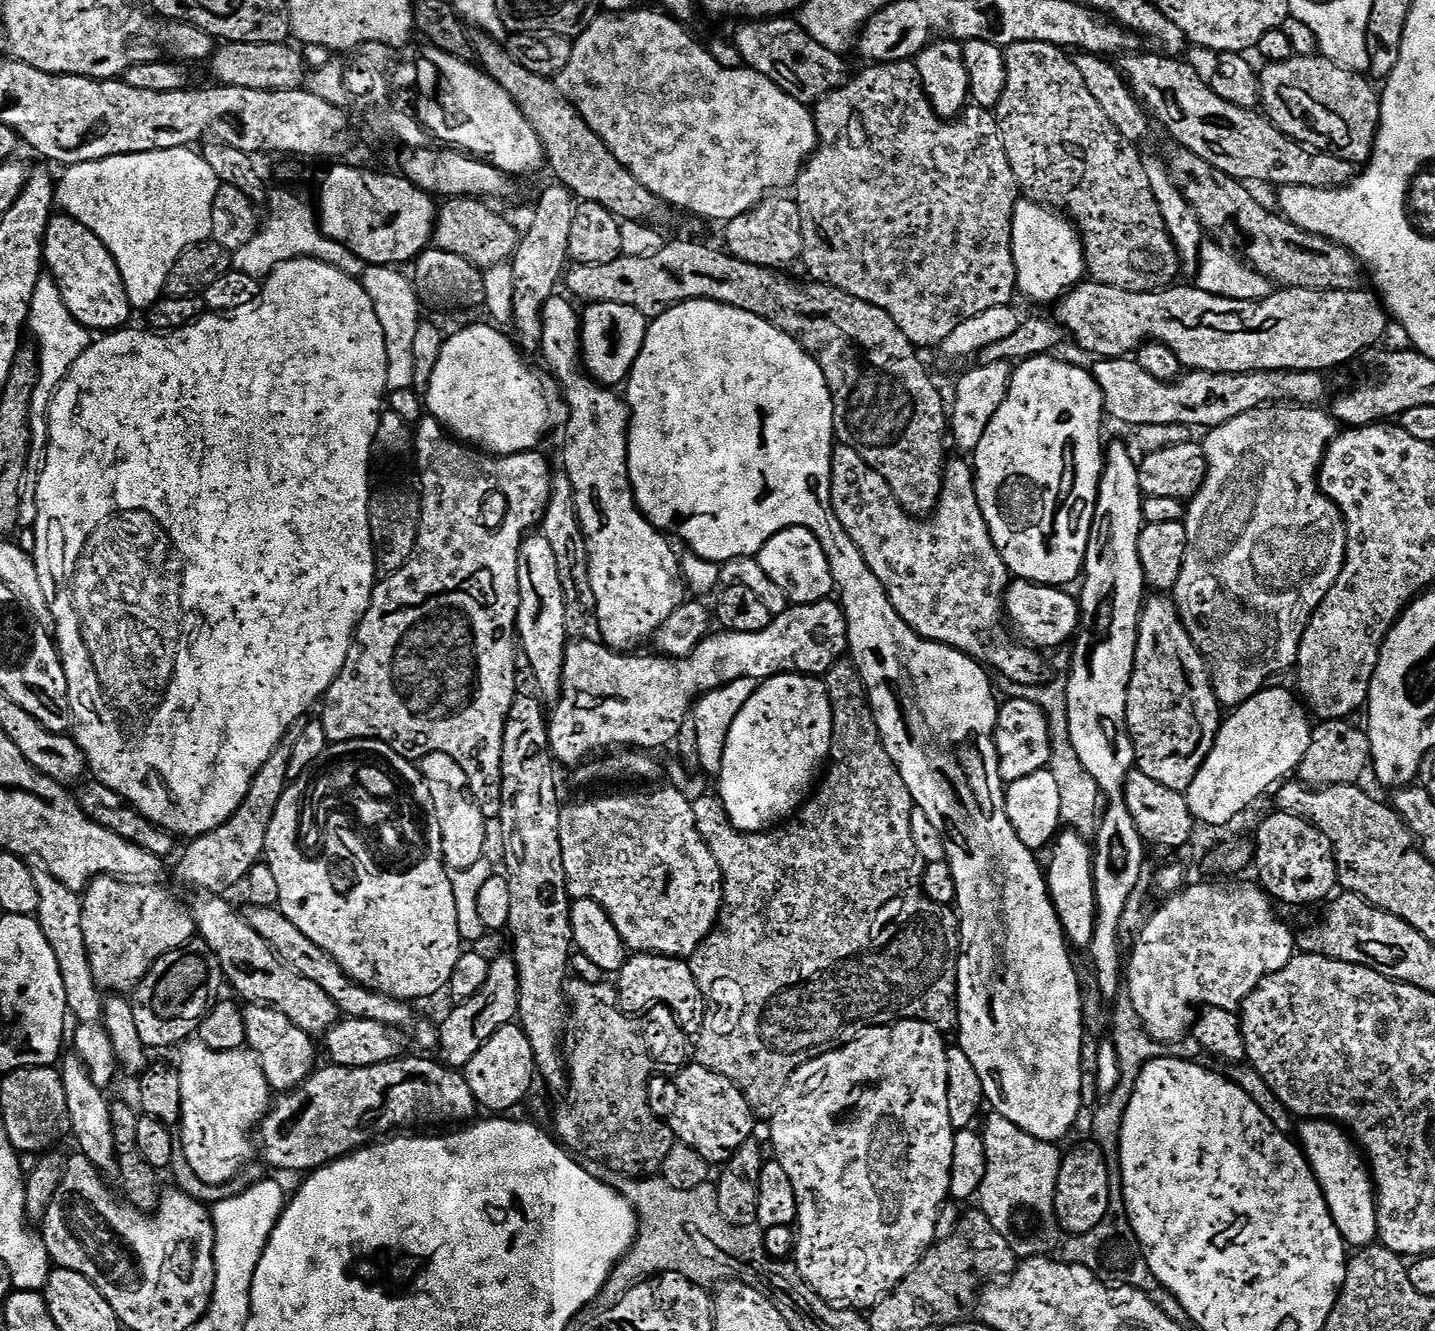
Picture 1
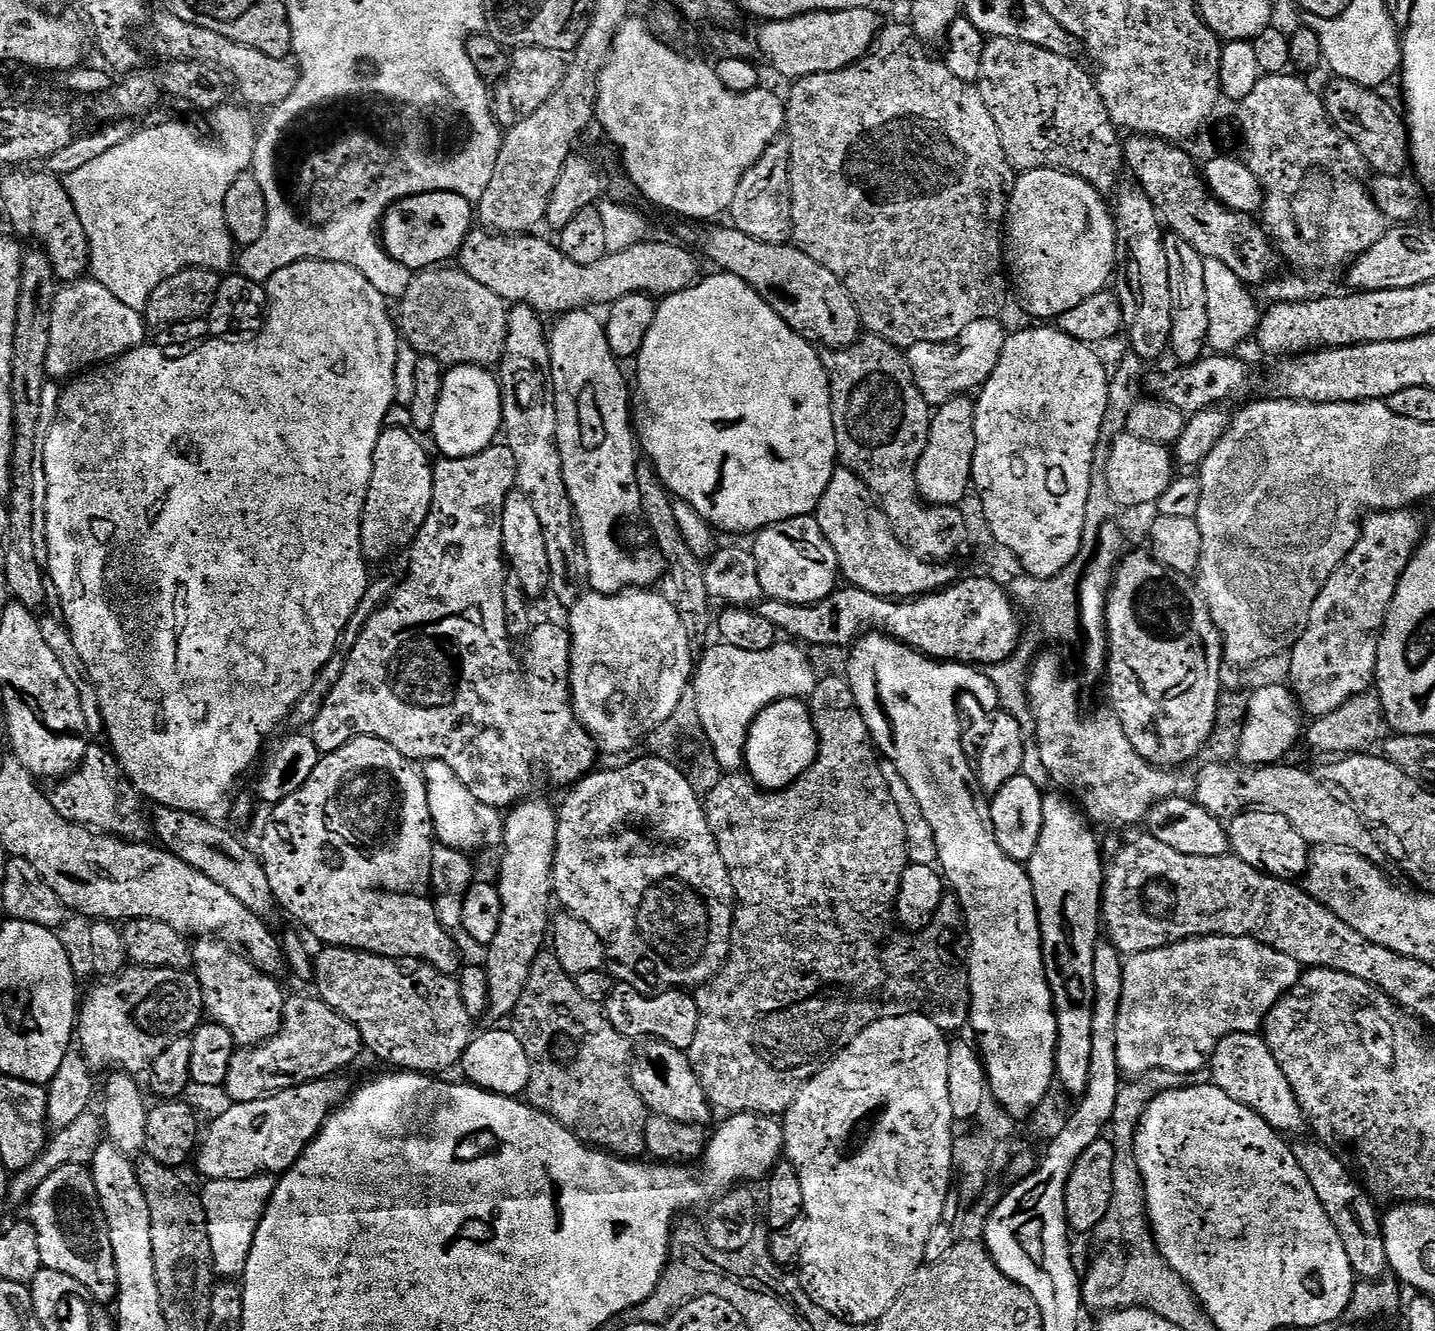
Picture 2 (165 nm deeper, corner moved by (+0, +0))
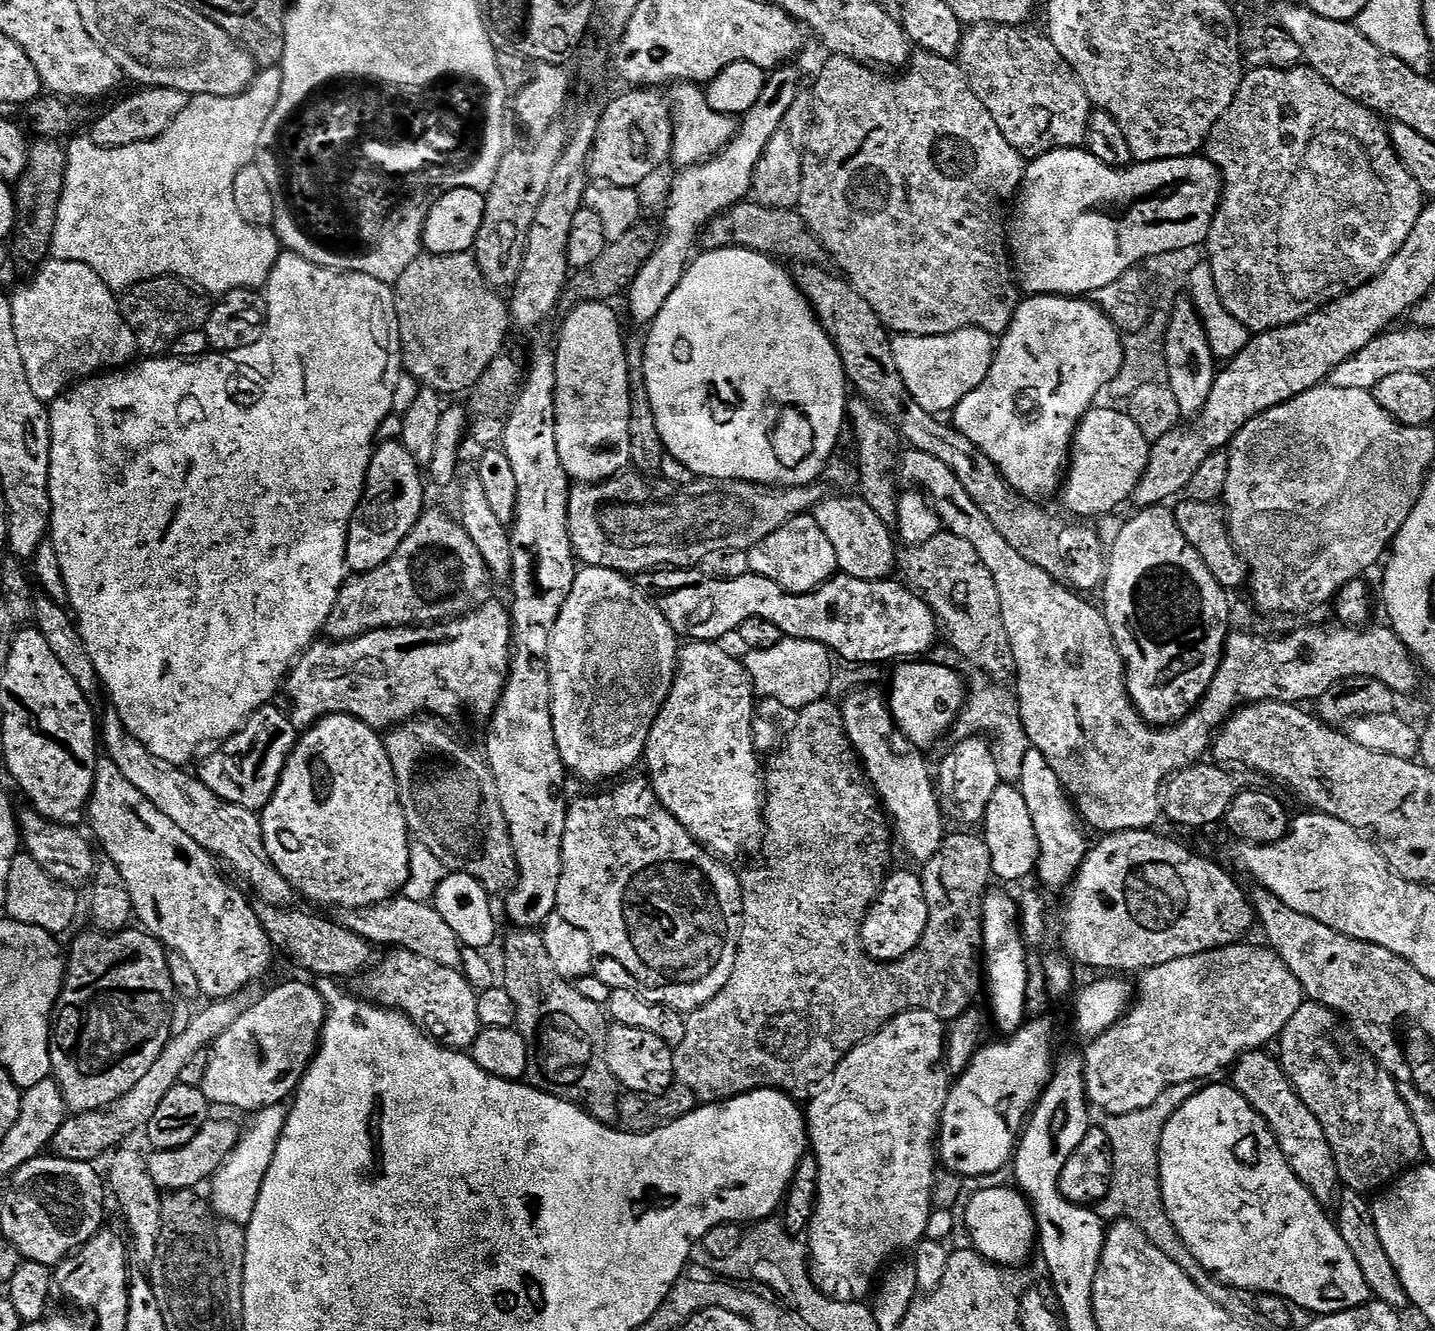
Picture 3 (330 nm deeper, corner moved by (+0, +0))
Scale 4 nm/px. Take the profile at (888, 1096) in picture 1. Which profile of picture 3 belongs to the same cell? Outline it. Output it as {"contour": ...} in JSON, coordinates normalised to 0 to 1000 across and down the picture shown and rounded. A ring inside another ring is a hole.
{"contour":[[[629,760],[616,770],[613,775],[606,778],[597,787],[585,794],[578,811],[571,818],[571,820],[564,829],[562,829],[562,844],[563,845],[563,858],[565,868],[570,873],[570,894],[569,895],[569,908],[566,917],[563,919],[562,926],[562,941],[564,944],[564,958],[569,964],[569,968],[579,977],[586,977],[590,980],[599,978],[602,973],[607,971],[609,962],[614,958],[615,953],[624,944],[624,941],[638,938],[646,927],[646,919],[648,918],[651,908],[649,896],[652,892],[654,880],[654,851],[658,838],[659,825],[662,817],[662,806],[659,802],[658,789],[659,787],[659,769],[647,760]]]}

